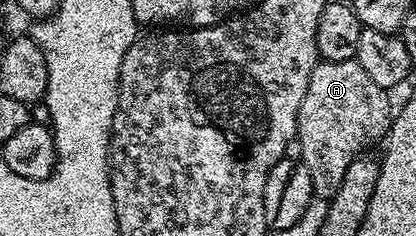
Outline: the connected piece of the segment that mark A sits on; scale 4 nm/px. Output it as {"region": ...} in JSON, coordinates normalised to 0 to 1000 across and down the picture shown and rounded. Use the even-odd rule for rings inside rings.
{"region":[[[856,250],[760,267],[714,500],[728,695],[743,720],[757,831],[791,839],[820,788],[839,703],[875,657],[889,610],[923,589],[940,551],[945,453],[933,377],[897,347]]]}

